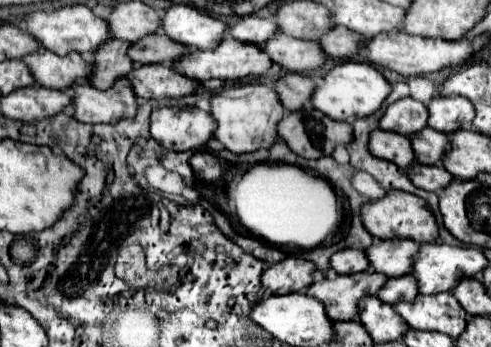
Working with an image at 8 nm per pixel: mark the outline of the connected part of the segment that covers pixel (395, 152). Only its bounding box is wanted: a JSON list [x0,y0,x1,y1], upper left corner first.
[370,129,416,169]

